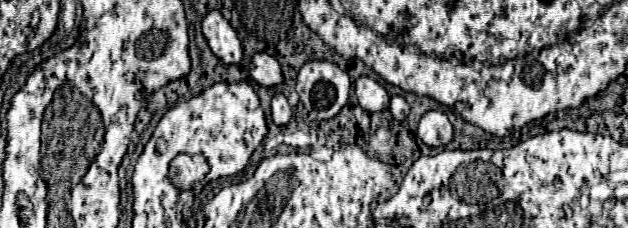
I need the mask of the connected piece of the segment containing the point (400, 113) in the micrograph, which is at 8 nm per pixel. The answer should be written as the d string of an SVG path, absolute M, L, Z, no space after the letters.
M397 95L397 97L391 97L389 111L391 111L393 119L397 119L397 121L403 121L403 119L409 115L409 105L407 105L405 97L401 97L401 95Z

